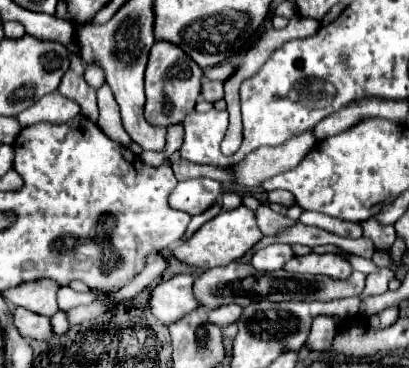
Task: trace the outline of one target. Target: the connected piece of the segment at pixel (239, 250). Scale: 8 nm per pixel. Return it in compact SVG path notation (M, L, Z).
M238 206L236 210L220 212L216 218L212 218L210 222L206 222L192 238L188 238L186 242L182 242L174 250L174 256L178 260L186 262L188 266L208 270L208 268L214 268L214 266L228 266L230 262L240 260L260 240L262 240L262 232L258 228L256 214L250 208L246 208L246 206Z

